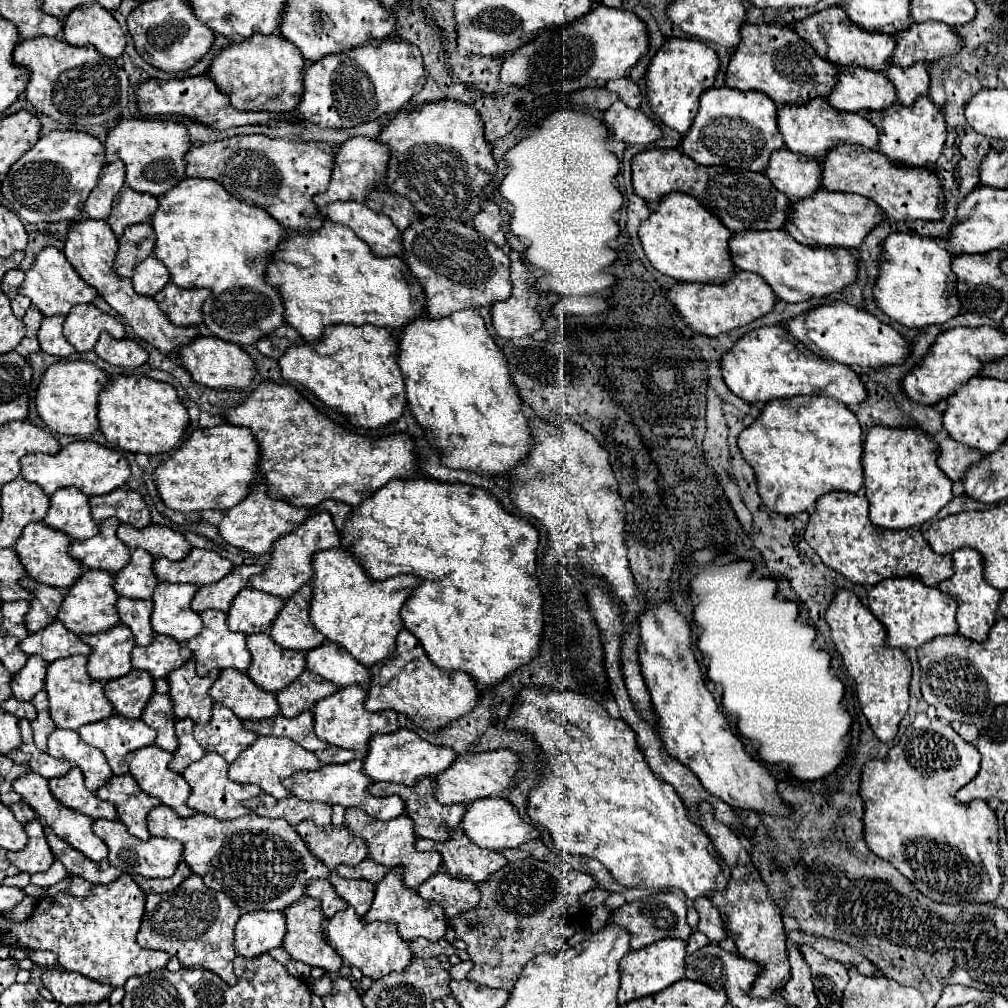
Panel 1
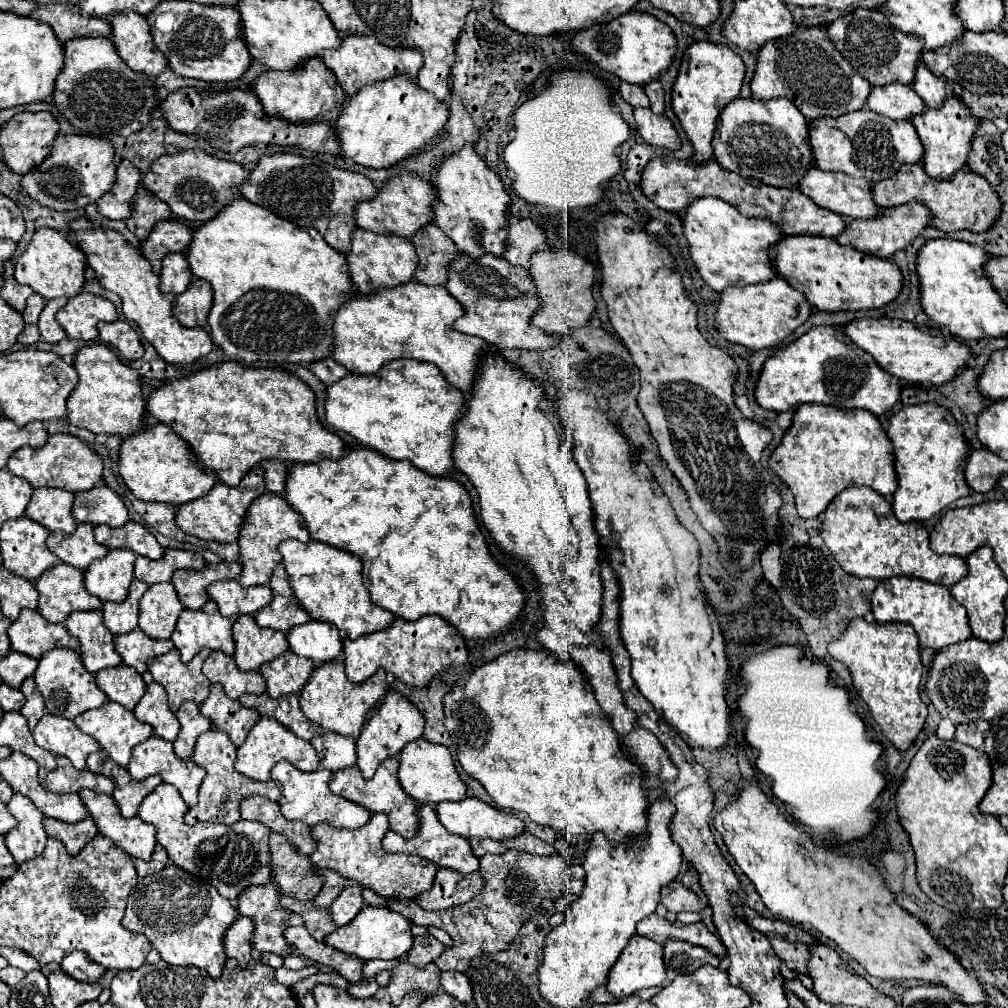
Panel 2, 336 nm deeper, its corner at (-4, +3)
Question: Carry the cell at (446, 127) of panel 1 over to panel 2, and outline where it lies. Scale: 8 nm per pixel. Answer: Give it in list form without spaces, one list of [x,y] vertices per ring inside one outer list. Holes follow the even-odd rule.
[[[466,144],[458,154],[448,156],[444,164],[434,172],[438,184],[438,200],[434,204],[434,224],[456,244],[460,254],[480,258],[484,254],[502,256],[506,250],[506,210],[510,196],[502,180],[486,166],[476,150]]]

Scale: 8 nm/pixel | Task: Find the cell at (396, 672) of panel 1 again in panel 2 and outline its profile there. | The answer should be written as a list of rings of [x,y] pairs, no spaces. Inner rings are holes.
[[[422,616],[420,620],[414,622],[396,618],[386,630],[366,634],[356,640],[344,638],[342,644],[344,644],[342,654],[346,664],[346,676],[354,684],[364,682],[378,668],[384,668],[408,686],[426,686],[434,676],[438,676],[450,664],[466,664],[468,658],[464,638],[460,638],[454,626],[442,620],[440,616]]]

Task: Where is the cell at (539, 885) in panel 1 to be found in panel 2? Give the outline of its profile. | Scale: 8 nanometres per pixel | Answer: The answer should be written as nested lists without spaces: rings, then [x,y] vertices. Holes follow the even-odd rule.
[[[510,848],[504,854],[486,854],[480,858],[480,872],[486,880],[484,890],[466,904],[428,912],[422,910],[414,900],[390,900],[390,908],[402,914],[406,920],[420,926],[436,926],[450,934],[452,946],[444,948],[442,956],[434,962],[442,972],[458,970],[466,972],[470,960],[482,952],[506,950],[510,940],[518,934],[522,924],[530,918],[530,914],[540,906],[546,898],[560,898],[572,880],[572,870],[566,860],[558,854],[554,856],[538,856],[530,852],[518,852]]]

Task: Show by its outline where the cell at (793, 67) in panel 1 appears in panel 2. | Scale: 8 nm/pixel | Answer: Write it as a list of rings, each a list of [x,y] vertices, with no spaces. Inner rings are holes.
[[[796,28],[790,36],[766,42],[758,52],[758,64],[750,82],[756,100],[788,98],[808,118],[838,118],[842,114],[860,110],[872,90],[846,58],[828,40],[826,28]]]

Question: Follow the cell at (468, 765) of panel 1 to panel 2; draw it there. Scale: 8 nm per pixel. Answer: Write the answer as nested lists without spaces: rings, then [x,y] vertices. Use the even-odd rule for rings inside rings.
[[[418,738],[410,744],[406,744],[402,748],[402,752],[398,754],[398,780],[400,786],[404,788],[404,792],[414,798],[420,804],[438,804],[442,800],[462,800],[466,798],[466,784],[460,780],[452,758],[450,758],[450,750],[446,746],[438,746],[438,744],[430,744],[424,738]]]

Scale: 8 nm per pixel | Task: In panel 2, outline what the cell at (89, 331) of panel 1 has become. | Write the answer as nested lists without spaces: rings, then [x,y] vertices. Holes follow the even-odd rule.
[[[82,292],[68,300],[68,304],[56,314],[56,320],[66,330],[68,338],[94,340],[98,338],[98,324],[114,322],[118,320],[118,314],[110,300]]]

